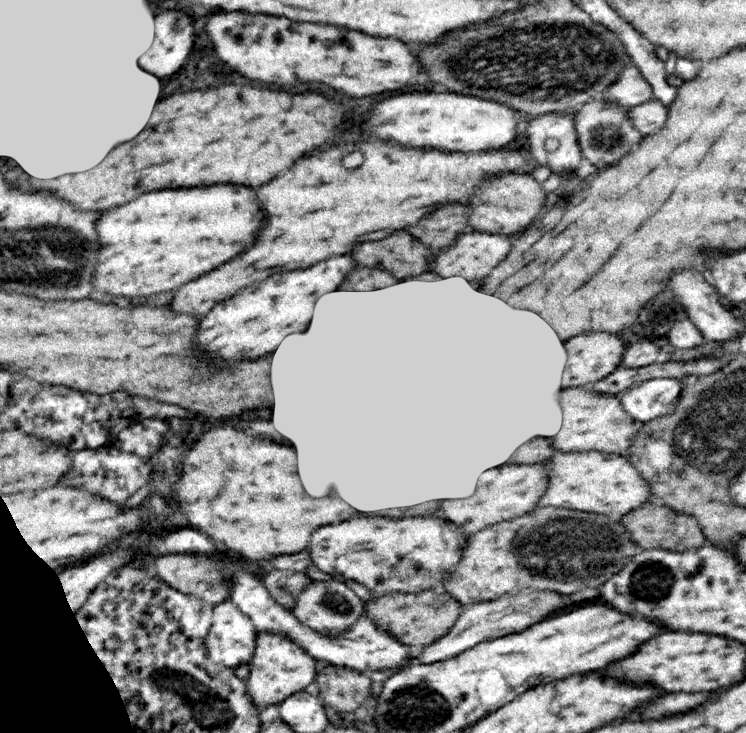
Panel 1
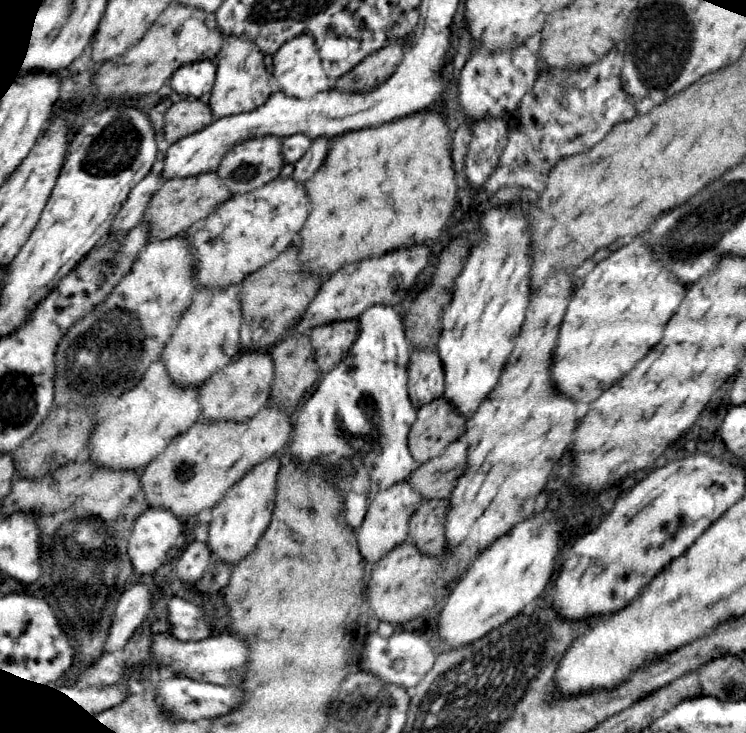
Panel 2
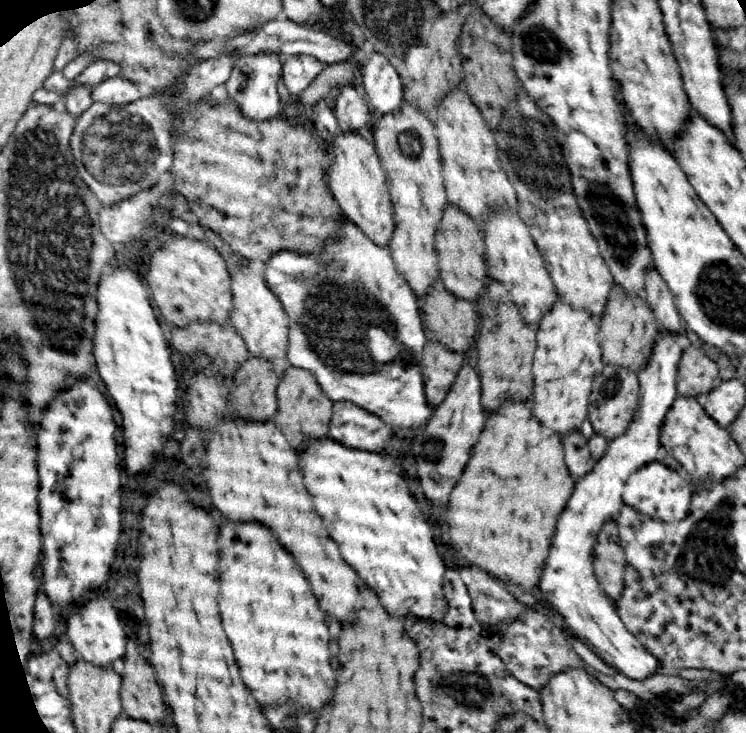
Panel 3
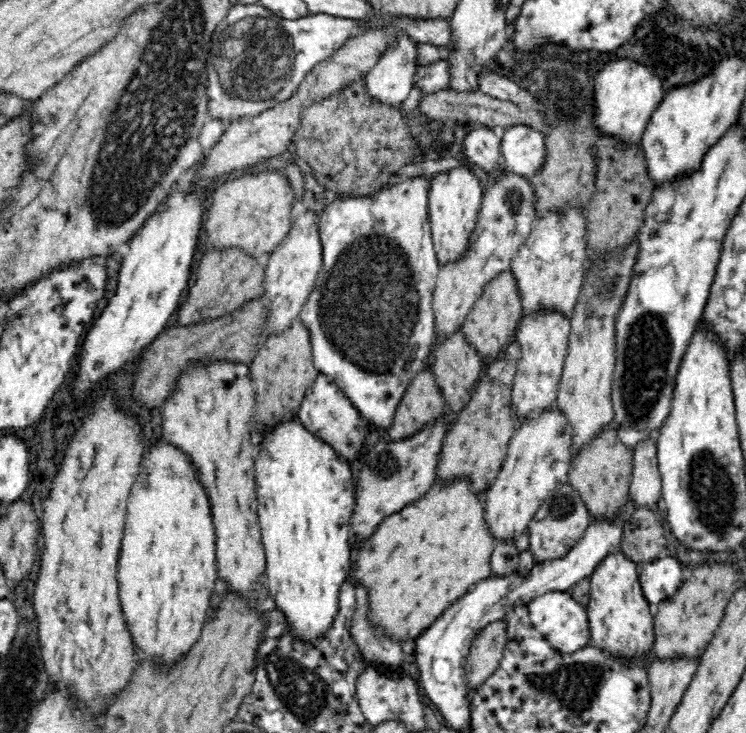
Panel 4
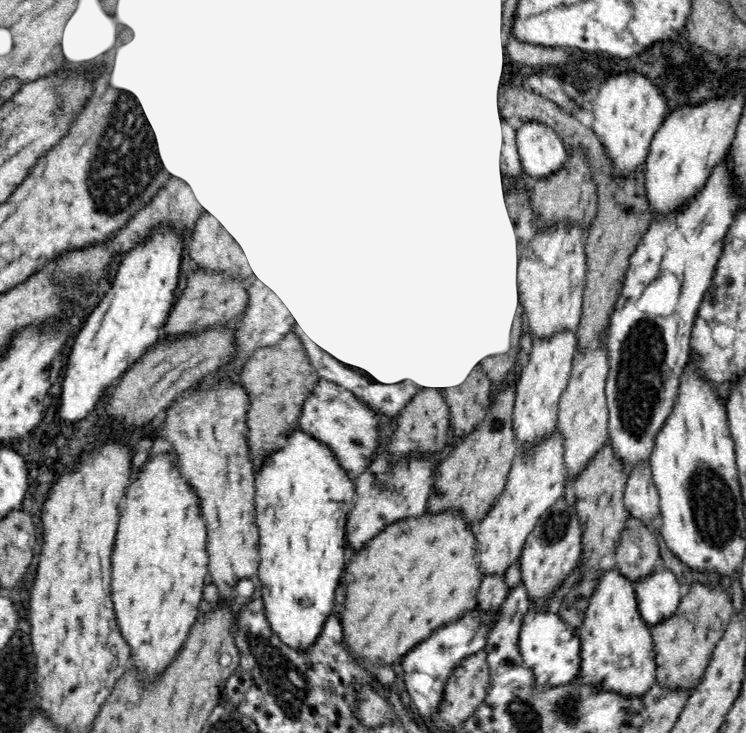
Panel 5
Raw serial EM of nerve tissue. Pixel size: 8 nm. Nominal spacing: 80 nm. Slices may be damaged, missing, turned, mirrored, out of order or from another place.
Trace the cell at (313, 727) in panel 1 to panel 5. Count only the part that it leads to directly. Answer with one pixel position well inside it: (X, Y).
(658, 594)

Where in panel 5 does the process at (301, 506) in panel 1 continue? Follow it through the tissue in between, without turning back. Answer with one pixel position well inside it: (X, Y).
(415, 577)

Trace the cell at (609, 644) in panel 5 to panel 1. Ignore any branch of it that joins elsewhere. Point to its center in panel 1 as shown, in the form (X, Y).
(279, 668)

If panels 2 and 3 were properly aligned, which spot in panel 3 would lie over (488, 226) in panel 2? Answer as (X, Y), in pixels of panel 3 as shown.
(421, 559)

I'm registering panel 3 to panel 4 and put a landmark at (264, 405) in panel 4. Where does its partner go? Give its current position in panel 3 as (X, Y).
(302, 453)

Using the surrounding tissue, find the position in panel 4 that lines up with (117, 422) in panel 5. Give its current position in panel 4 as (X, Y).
(121, 423)

